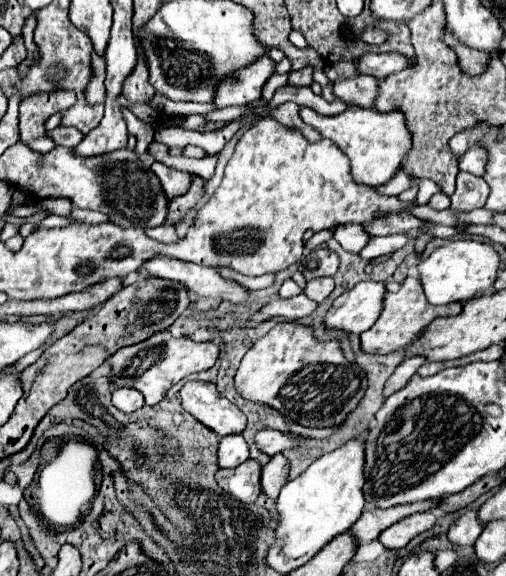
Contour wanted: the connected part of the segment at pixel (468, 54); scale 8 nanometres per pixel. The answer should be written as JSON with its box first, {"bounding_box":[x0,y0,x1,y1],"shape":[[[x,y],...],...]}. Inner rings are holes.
{"bounding_box":[447,32,489,76],"shape":[[[447,32],[447,44],[451,44],[451,48],[455,48],[455,52],[459,56],[459,64],[463,64],[463,68],[465,68],[467,74],[475,76],[477,72],[483,72],[483,64],[487,64],[487,60],[489,60],[487,52],[485,54],[483,52],[475,52],[475,50],[467,48],[465,44],[459,44],[451,36],[451,32]]]}

